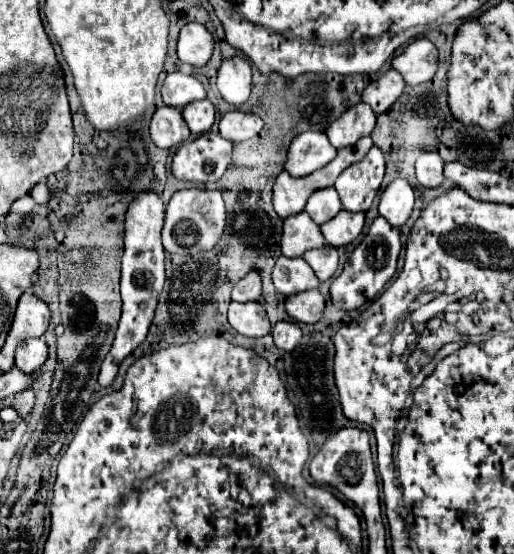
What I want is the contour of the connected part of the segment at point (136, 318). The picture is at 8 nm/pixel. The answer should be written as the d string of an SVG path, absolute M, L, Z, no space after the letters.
M143 190L135 196L135 200L127 206L125 214L125 254L123 254L123 272L121 272L121 298L123 298L123 314L119 320L119 328L113 340L109 354L105 356L99 372L99 384L109 386L117 376L119 364L123 358L131 354L147 336L157 298L161 294L165 282L165 252L161 244L161 228L163 228L165 204L153 190Z

